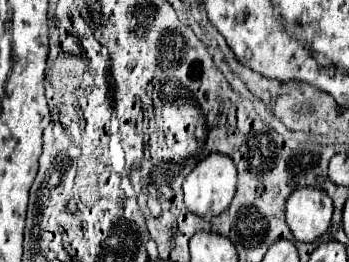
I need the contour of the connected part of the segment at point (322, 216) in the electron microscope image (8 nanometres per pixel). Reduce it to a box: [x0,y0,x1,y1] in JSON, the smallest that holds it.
[285,187,333,243]

